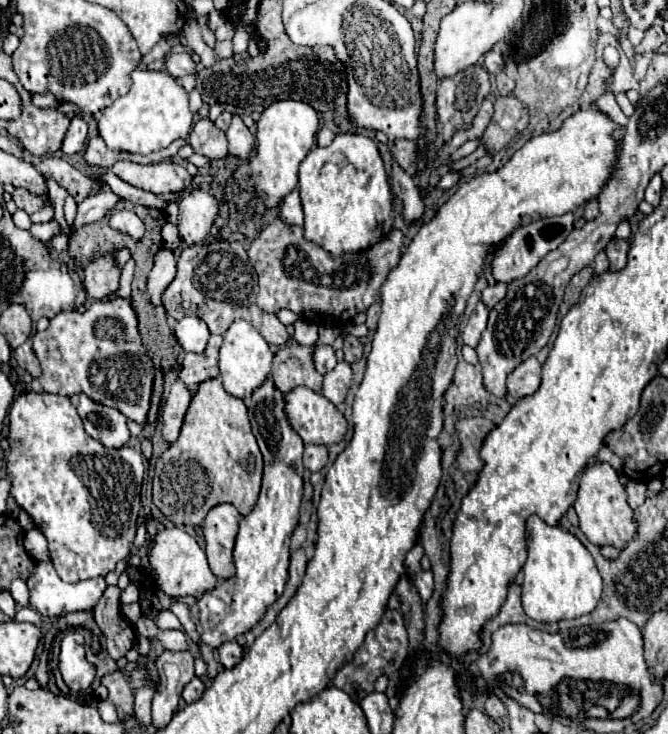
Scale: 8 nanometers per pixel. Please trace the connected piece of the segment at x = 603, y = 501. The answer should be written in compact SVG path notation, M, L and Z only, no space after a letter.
M595 462L589 468L585 468L579 484L579 496L573 504L577 516L579 516L579 528L587 536L589 542L597 546L613 544L617 548L625 548L625 544L635 536L635 518L633 510L627 504L625 488L619 482L617 472L607 462Z

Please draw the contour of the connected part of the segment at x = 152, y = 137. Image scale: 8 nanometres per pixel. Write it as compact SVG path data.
M137 68L131 72L131 80L131 90L105 108L99 120L99 136L107 146L113 150L149 154L167 148L177 138L187 138L193 126L187 90L171 74L157 70Z

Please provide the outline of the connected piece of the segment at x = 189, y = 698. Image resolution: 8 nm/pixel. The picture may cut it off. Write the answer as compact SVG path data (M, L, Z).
M195 676L187 686L185 686L185 690L183 690L183 700L189 704L189 702L195 702L195 700L199 700L199 696L203 694L203 690L205 690L205 686L203 686L203 682Z

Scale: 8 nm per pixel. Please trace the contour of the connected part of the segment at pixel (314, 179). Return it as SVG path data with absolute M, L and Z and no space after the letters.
M337 134L327 148L313 148L299 166L299 192L305 212L303 224L305 240L319 244L323 250L331 254L333 260L347 252L363 252L379 244L379 240L385 240L387 234L393 230L391 218L393 196L377 144L371 138L357 134Z

